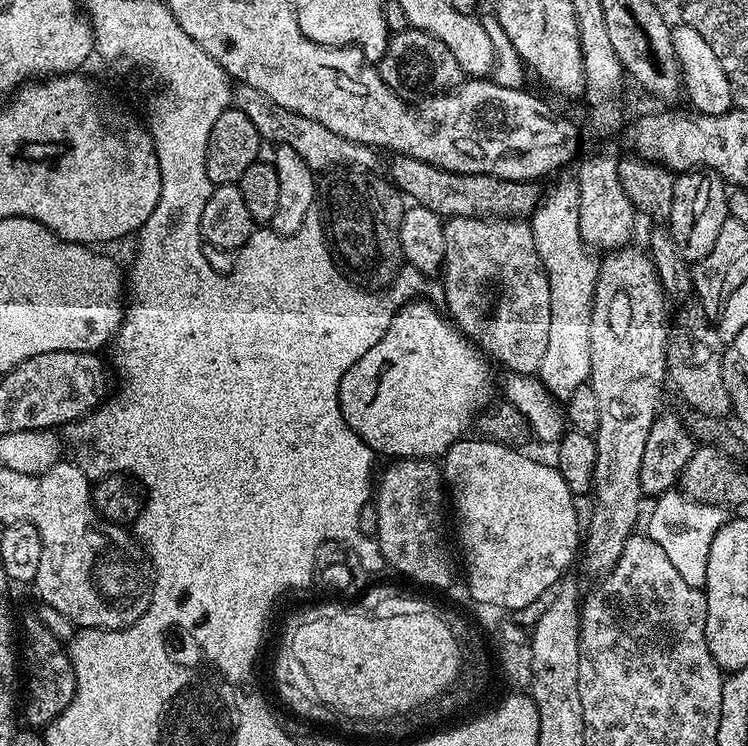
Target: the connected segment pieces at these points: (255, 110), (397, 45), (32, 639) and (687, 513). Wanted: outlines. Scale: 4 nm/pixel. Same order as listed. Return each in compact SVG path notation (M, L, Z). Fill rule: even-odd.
M237 83L234 88L234 104L242 110L242 114L246 114L246 118L250 118L250 122L254 122L265 141L273 140L276 146L290 146L290 150L299 154L314 170L368 170L376 160L377 153L367 144L350 142L310 118L283 109L278 106L278 102L272 101L262 90L256 90L253 86Z
M411 26L389 35L386 50L378 61L378 71L386 86L390 86L393 92L397 92L406 101L416 98L412 97L416 95L427 98L442 92L451 92L459 88L466 79L462 66L458 66L458 61L454 54L450 54L446 42L438 42L438 38Z
M36 614L24 620L24 644L22 640L22 672L28 675L28 697L22 700L22 716L36 730L47 729L56 716L70 706L76 693L76 679L72 659L65 645L39 621Z
M679 490L664 493L655 501L652 513L648 516L646 534L654 542L666 550L666 558L670 558L674 570L682 574L686 586L703 589L706 582L706 558L710 558L710 542L714 542L714 534L730 518L729 509L699 504L686 498Z

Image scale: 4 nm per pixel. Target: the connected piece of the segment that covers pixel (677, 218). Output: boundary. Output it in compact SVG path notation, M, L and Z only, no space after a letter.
M689 170L673 179L674 198L666 228L674 242L676 253L685 262L695 262L706 258L706 254L714 250L718 230L722 230L722 222L726 222L730 215L728 196L724 193L724 188L726 189L725 181L711 170Z

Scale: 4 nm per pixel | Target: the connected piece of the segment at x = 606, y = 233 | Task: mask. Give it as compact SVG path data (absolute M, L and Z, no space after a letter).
M592 156L589 160L581 159L580 173L574 176L580 197L578 198L579 233L587 247L598 248L601 252L616 251L619 248L627 247L631 243L632 230L636 211L632 207L630 198L626 198L626 190L622 190L622 182L618 178L618 160L612 156Z

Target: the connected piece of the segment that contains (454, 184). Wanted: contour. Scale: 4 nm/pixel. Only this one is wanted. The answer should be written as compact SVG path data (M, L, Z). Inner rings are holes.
M399 154L393 155L392 160L388 164L388 172L386 171L386 176L391 183L395 184L397 188L400 189L401 193L409 201L426 206L426 210L434 210L442 218L451 218L453 216L482 216L485 218L528 218L531 217L532 213L536 211L541 199L542 192L541 189L536 189L537 185L535 183L526 180L503 180L502 178L494 178L493 176L475 176L474 174L462 174L461 172L448 172L444 168L439 168L434 166L430 162L422 162L418 158L413 156L401 156Z

